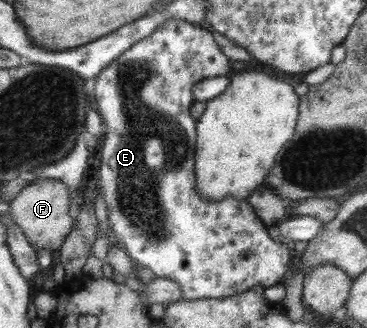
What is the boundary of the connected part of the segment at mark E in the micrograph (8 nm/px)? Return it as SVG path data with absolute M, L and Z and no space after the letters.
M169 18L163 24L157 26L151 35L143 40L136 41L135 44L127 48L121 55L115 57L109 65L101 69L101 73L93 79L95 89L93 97L97 103L97 111L101 115L103 127L103 146L101 147L101 167L99 167L99 189L103 194L103 201L106 205L106 215L108 226L113 231L116 241L125 249L127 255L133 259L135 264L147 267L156 277L165 278L179 285L180 297L182 300L209 300L222 299L230 296L237 296L239 293L247 292L253 286L262 288L277 285L281 277L287 271L289 263L289 253L285 244L277 245L270 235L267 235L263 223L255 217L253 207L249 206L246 201L234 199L233 197L223 197L220 201L206 201L197 191L197 178L195 175L195 147L196 147L196 121L191 117L189 110L195 99L193 98L193 85L205 78L217 76L226 76L225 71L229 69L229 60L215 45L211 39L211 32L203 31L203 27L195 27L192 22L183 21L181 18Z

